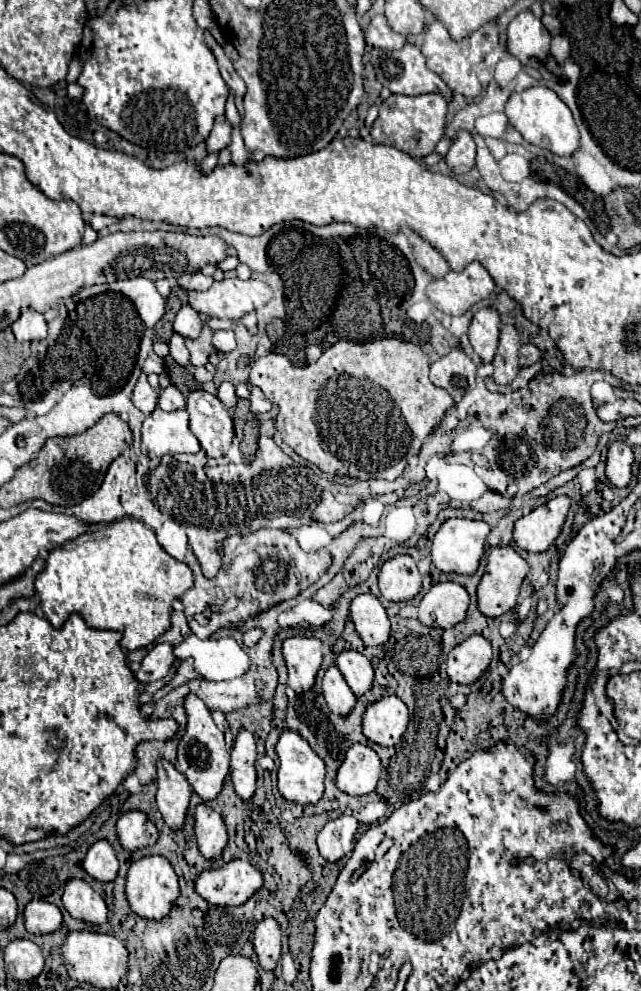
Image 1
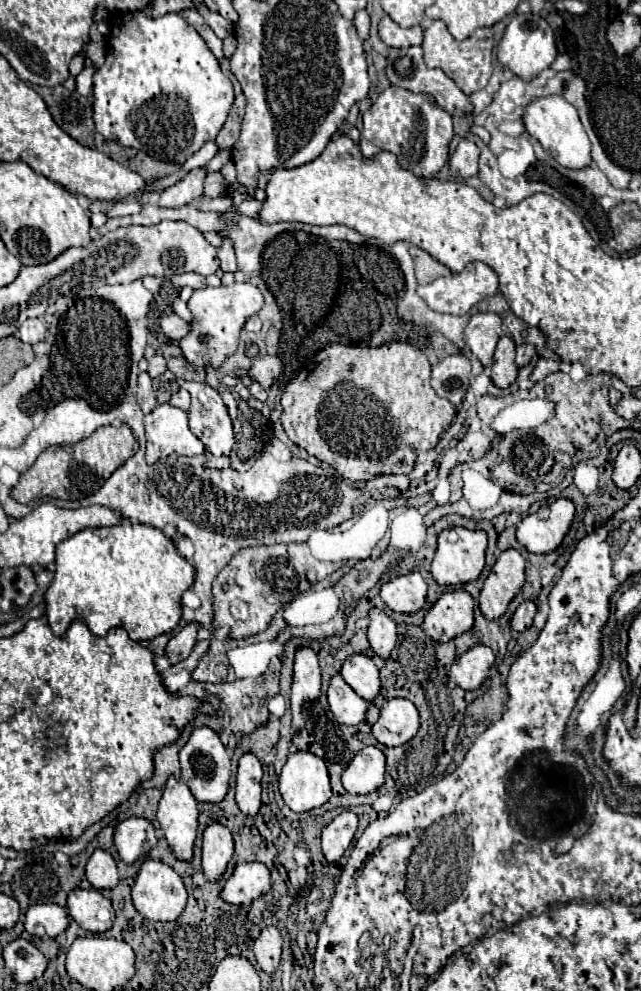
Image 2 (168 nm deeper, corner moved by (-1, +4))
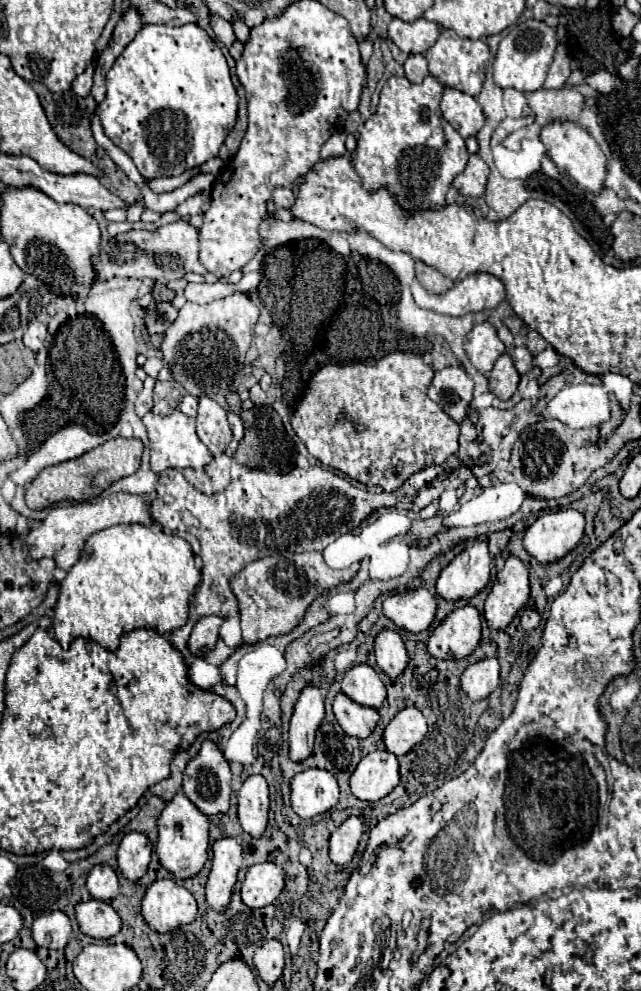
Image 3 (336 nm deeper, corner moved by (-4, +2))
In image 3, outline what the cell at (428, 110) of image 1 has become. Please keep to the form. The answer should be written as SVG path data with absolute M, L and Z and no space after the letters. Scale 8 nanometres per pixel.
M392 76L382 92L378 110L366 120L358 136L354 168L360 174L364 188L376 190L386 186L398 196L408 210L442 206L448 186L468 162L464 138L444 120L440 112L442 84L428 76L422 84L410 84L404 78Z

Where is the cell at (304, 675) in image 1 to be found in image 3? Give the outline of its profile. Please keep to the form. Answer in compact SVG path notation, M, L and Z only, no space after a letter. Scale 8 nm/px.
M304 686L290 720L290 758L300 762L310 756L316 728L324 718L324 696L318 686Z

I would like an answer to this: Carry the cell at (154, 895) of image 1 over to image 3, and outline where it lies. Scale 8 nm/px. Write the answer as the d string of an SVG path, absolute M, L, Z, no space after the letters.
M170 878L154 880L142 900L142 916L156 932L168 932L196 918L196 900Z

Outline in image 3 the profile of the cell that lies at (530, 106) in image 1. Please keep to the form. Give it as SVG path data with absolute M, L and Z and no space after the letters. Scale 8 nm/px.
M556 118L550 124L546 124L540 132L540 140L546 146L546 154L550 160L556 164L560 172L570 176L580 188L588 192L598 192L604 186L604 176L606 176L606 156L596 144L596 140L576 122Z

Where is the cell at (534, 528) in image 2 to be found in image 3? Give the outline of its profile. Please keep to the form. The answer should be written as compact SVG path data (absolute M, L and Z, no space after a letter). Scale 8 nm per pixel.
M572 508L546 512L526 528L524 548L538 562L554 562L568 554L584 534L584 516Z

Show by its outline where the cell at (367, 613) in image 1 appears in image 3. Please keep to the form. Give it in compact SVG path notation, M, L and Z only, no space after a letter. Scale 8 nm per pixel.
M380 630L374 640L376 650L376 662L378 666L390 676L396 678L408 664L408 654L404 648L404 642L396 630Z

